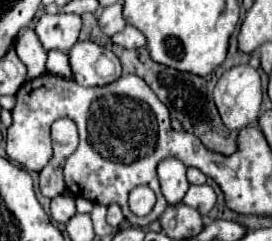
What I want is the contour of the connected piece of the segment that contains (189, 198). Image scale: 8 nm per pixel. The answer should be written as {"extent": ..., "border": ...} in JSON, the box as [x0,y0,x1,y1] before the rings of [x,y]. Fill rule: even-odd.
{"extent":[183,184,217,216],"border":[[[203,184],[203,186],[189,186],[189,190],[187,190],[185,198],[183,198],[183,202],[187,206],[199,210],[203,216],[209,214],[209,210],[215,206],[215,200],[217,200],[217,196],[215,196],[213,188],[207,186],[207,184]]]}

